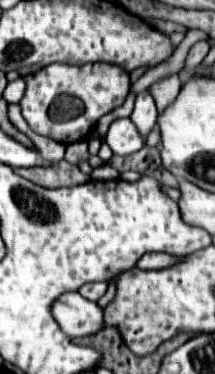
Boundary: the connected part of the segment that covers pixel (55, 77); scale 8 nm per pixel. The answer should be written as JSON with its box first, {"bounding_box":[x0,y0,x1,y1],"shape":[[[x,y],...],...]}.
{"bounding_box":[19,63,129,145],"shape":[[[53,63],[31,75],[25,75],[25,95],[19,101],[23,119],[37,133],[63,145],[89,139],[99,117],[121,107],[129,93],[129,73],[111,63],[63,65]]]}

